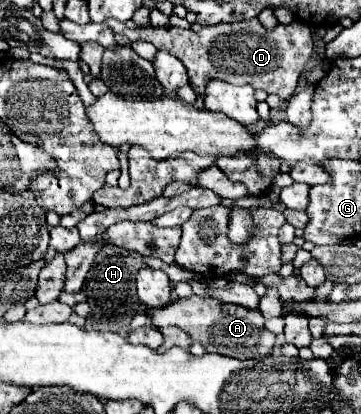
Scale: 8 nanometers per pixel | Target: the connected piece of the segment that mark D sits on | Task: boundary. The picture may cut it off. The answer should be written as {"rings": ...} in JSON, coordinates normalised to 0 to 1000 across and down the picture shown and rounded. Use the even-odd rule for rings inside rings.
{"rings":[[[712,43],[673,53],[623,53],[596,63],[568,63],[551,77],[518,68],[368,68],[341,72],[363,101],[407,97],[446,121],[485,130],[518,164],[524,198],[562,222],[562,203],[579,193],[618,193],[634,203],[695,203],[706,217],[734,217],[740,227],[767,227],[778,242],[812,232],[828,184],[845,169],[850,145],[867,130],[861,68],[828,48],[806,58],[767,58],[756,72],[723,63]]]}

